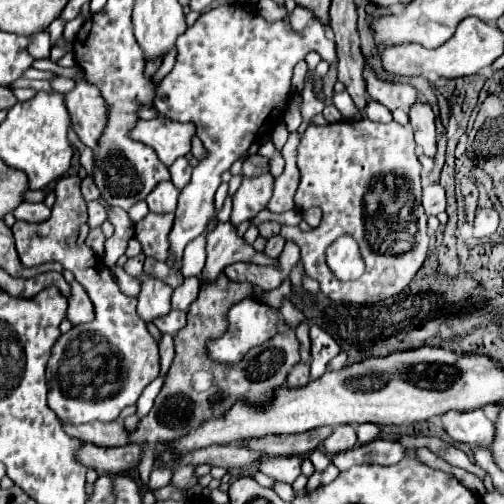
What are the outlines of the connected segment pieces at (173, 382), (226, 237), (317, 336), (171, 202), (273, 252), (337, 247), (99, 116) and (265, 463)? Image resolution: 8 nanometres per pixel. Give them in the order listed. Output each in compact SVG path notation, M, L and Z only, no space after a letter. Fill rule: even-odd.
M220 274L220 278L214 284L200 290L198 300L194 300L194 304L188 310L188 324L182 330L178 330L178 334L174 336L176 356L166 374L164 386L162 386L160 394L156 396L152 410L148 412L148 416L144 416L138 422L136 430L128 432L124 428L124 424L118 420L114 420L110 424L90 422L90 424L80 424L80 426L64 426L66 434L80 438L84 442L90 442L90 444L84 444L84 448L78 452L78 460L86 468L94 468L100 474L122 474L122 472L134 470L134 468L138 468L140 458L142 458L140 444L144 444L144 442L150 446L156 446L162 442L172 444L172 442L180 440L182 436L186 436L190 430L200 428L206 420L226 416L226 412L236 402L266 404L266 400L270 400L270 396L274 396L274 388L286 386L288 372L294 368L294 364L300 362L300 344L298 344L294 330L290 326L286 326L284 322L280 324L278 334L270 342L250 350L244 356L244 360L236 366L222 368L220 364L214 364L206 354L206 342L212 338L220 338L226 332L228 308L234 302L248 298L250 294L252 294L252 284L230 282L224 274ZM194 374L210 374L210 386L204 390L194 388L194 384L192 384Z
M218 222L216 230L208 234L208 260L200 274L202 286L210 284L218 272L222 272L232 262L254 262L254 264L276 264L278 260L270 260L268 256L262 256L262 252L256 252L252 246L248 246L242 238L236 236L236 226L230 222Z
M318 324L310 328L310 340L312 340L312 362L310 362L310 376L312 380L318 380L326 372L326 364L340 352L336 340Z
M166 180L164 184L158 184L150 192L150 196L146 196L146 204L152 212L174 212L178 194L180 194L180 190L174 188L174 184Z
M272 236L270 240L268 240L268 244L266 244L266 250L264 250L264 254L268 254L270 258L278 258L280 256L280 252L282 252L282 248L284 248L284 238L282 236Z
M340 236L326 250L326 264L338 280L356 280L366 272L360 246L352 236Z
M74 78L74 82L74 88L66 94L66 108L72 116L74 132L94 150L106 124L106 106L96 86L84 78Z
M262 456L262 460L258 460L256 468L274 478L274 480L284 480L288 484L292 484L296 480L296 476L300 474L300 456L286 456L286 458L270 458L270 456Z

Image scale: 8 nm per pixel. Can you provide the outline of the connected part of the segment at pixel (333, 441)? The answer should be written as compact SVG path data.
M342 424L342 428L334 428L334 432L324 440L324 450L326 454L338 454L344 450L354 448L358 442L356 430L350 424Z

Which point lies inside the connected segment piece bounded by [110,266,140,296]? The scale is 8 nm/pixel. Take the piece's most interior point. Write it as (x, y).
(128, 284)

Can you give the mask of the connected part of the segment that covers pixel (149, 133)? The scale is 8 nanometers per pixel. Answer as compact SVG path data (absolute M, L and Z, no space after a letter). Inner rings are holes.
M168 118L154 120L138 120L132 138L154 148L158 158L170 166L178 156L186 156L192 150L192 136L196 134L196 124L180 124Z

